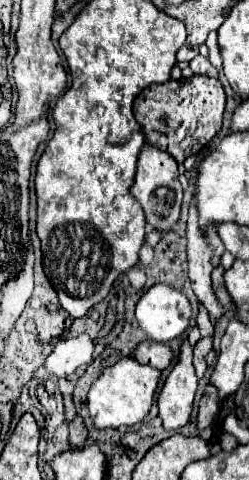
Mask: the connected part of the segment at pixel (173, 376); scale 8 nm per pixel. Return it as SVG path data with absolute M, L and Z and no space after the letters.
M185 339L179 349L179 361L167 375L159 393L159 417L163 419L163 427L167 431L175 431L187 425L193 409L197 381L199 379L193 369L193 349Z

